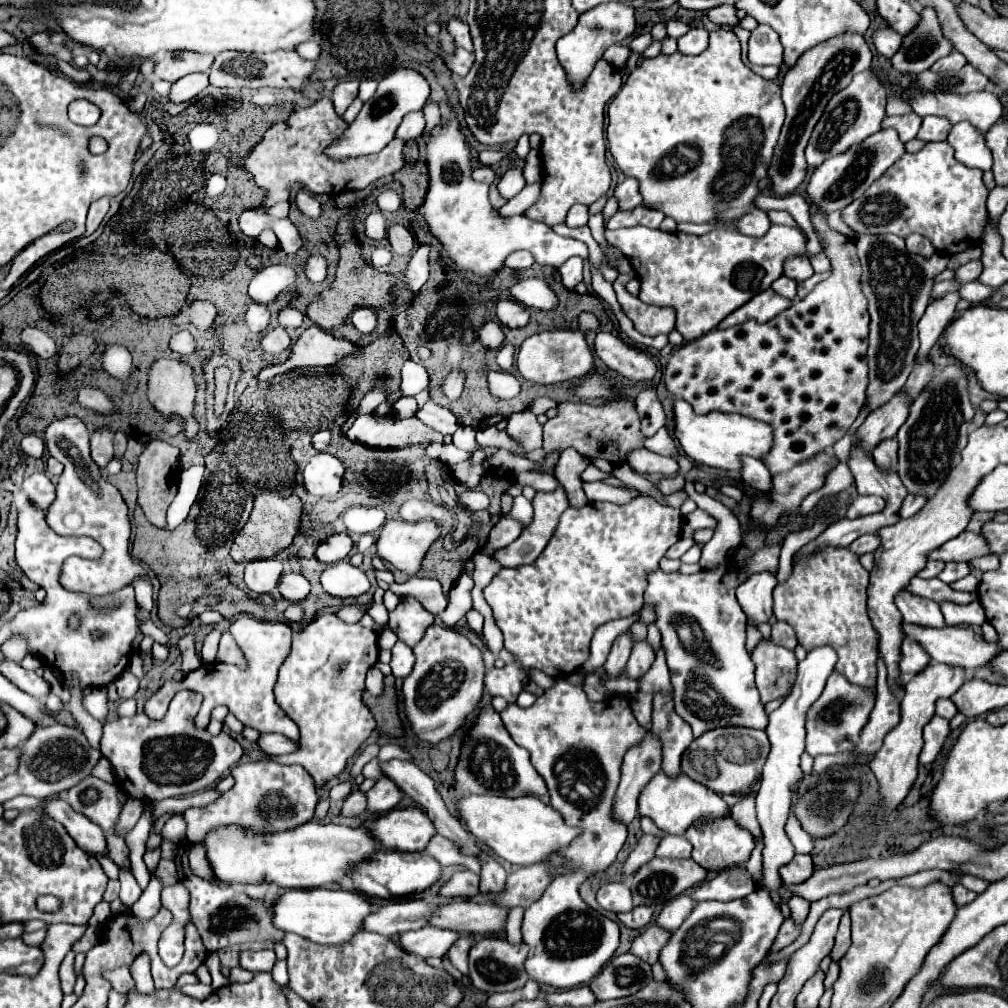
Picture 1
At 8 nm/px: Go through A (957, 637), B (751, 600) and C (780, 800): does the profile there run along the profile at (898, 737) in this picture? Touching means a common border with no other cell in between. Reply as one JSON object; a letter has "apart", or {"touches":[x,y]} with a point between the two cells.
{"A":{"touches":[948,664]},"B":"apart","C":"apart"}

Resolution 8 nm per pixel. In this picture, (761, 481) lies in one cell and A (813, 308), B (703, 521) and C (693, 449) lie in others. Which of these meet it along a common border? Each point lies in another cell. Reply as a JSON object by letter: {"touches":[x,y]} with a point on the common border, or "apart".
{"A":{"touches":[767,468]},"B":"apart","C":{"touches":[749,456]}}

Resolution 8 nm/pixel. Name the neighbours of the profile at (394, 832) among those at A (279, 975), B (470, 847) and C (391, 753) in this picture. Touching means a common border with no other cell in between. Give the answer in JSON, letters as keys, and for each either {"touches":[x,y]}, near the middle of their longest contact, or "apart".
{"A":"apart","B":{"touches":[428,818]},"C":"apart"}

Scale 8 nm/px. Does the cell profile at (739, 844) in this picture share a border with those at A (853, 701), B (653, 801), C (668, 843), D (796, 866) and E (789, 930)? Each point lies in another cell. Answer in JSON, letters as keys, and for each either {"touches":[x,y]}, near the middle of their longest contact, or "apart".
{"A":"apart","B":{"touches":[706,823]},"C":{"touches":[691,844]},"D":"apart","E":"apart"}

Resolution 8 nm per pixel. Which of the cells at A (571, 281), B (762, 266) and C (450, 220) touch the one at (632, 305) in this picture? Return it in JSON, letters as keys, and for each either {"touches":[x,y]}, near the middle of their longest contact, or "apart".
{"A":"apart","B":{"touches":[660,306]},"C":{"touches":[630,318]}}

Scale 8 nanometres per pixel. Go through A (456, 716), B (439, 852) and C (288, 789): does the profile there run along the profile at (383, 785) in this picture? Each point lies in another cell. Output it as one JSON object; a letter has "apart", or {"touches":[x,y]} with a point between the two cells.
{"A":"apart","B":"apart","C":"apart"}

